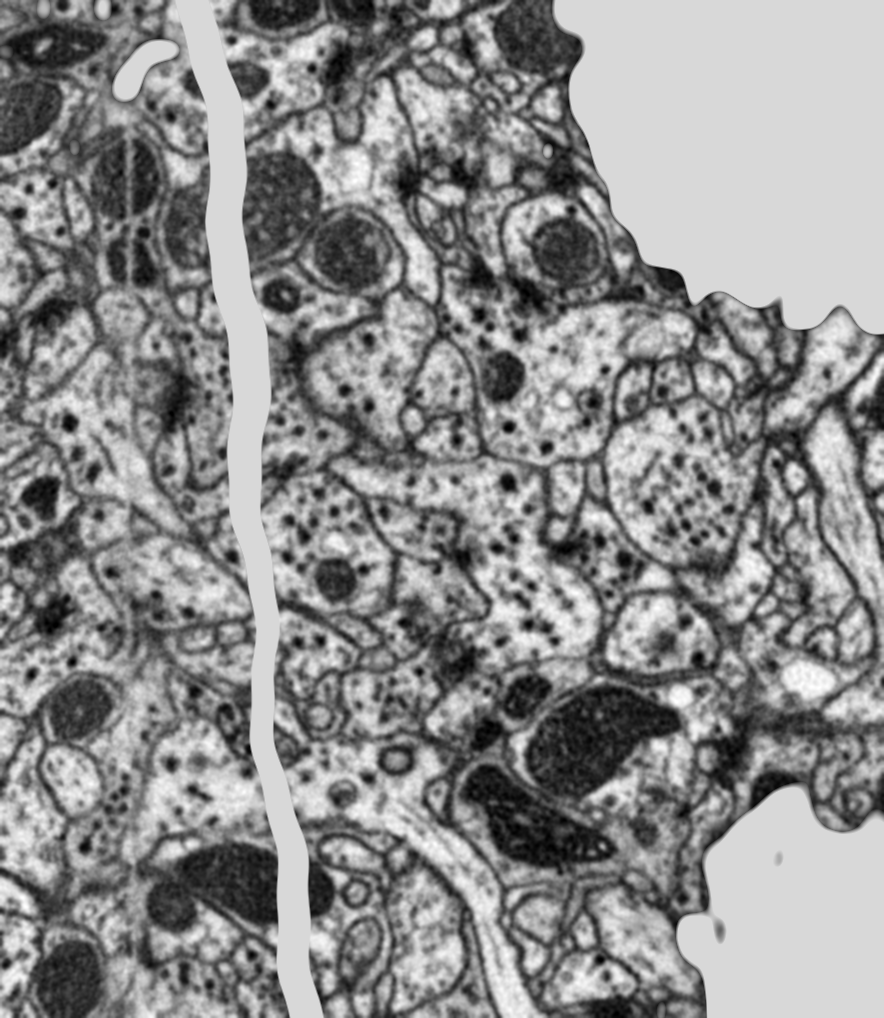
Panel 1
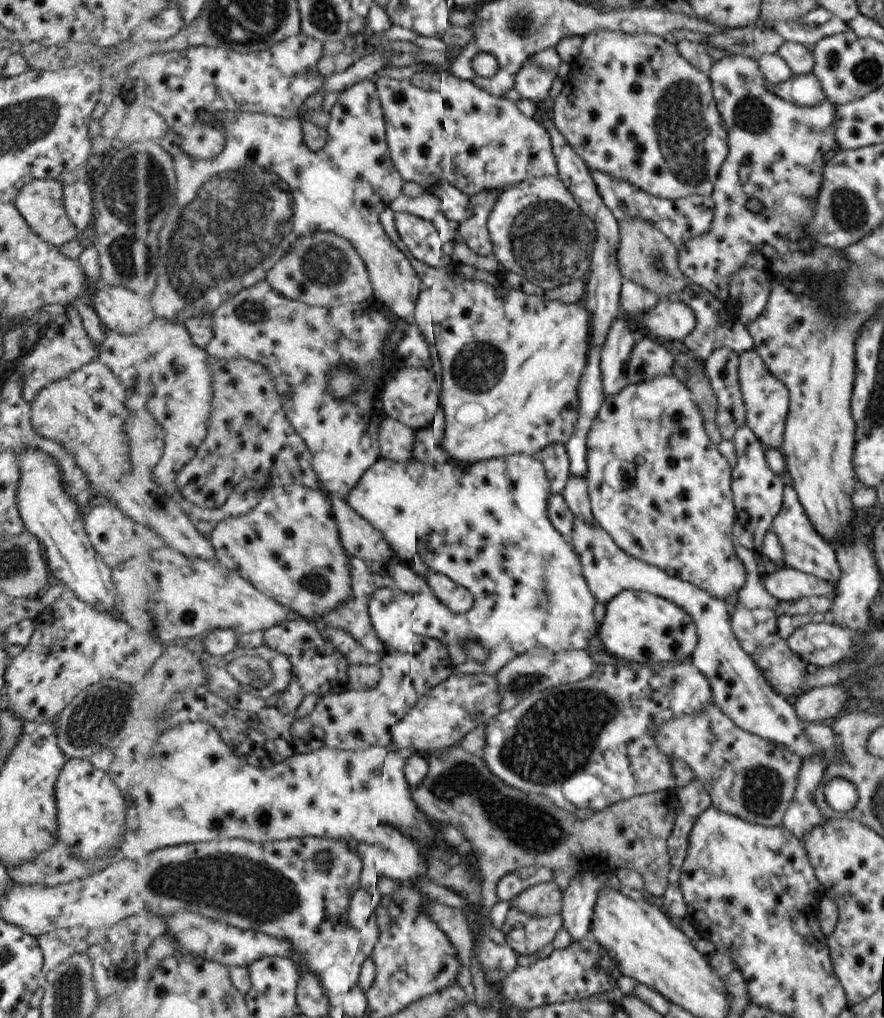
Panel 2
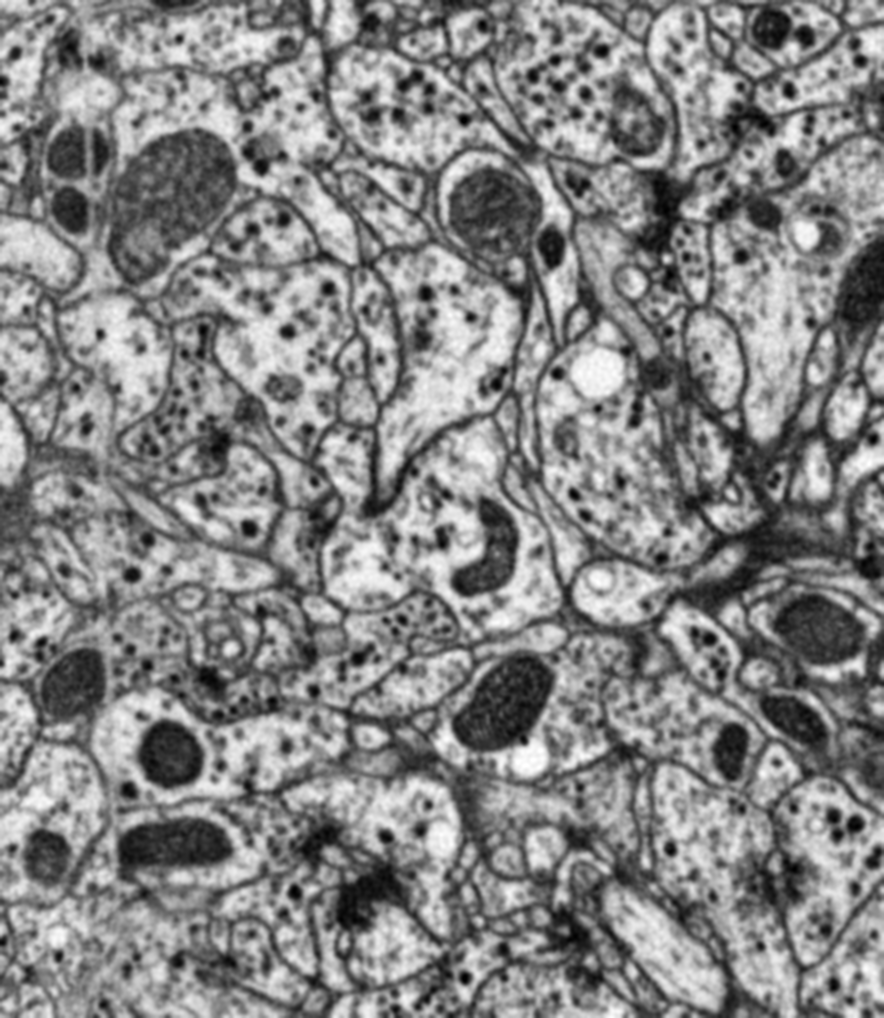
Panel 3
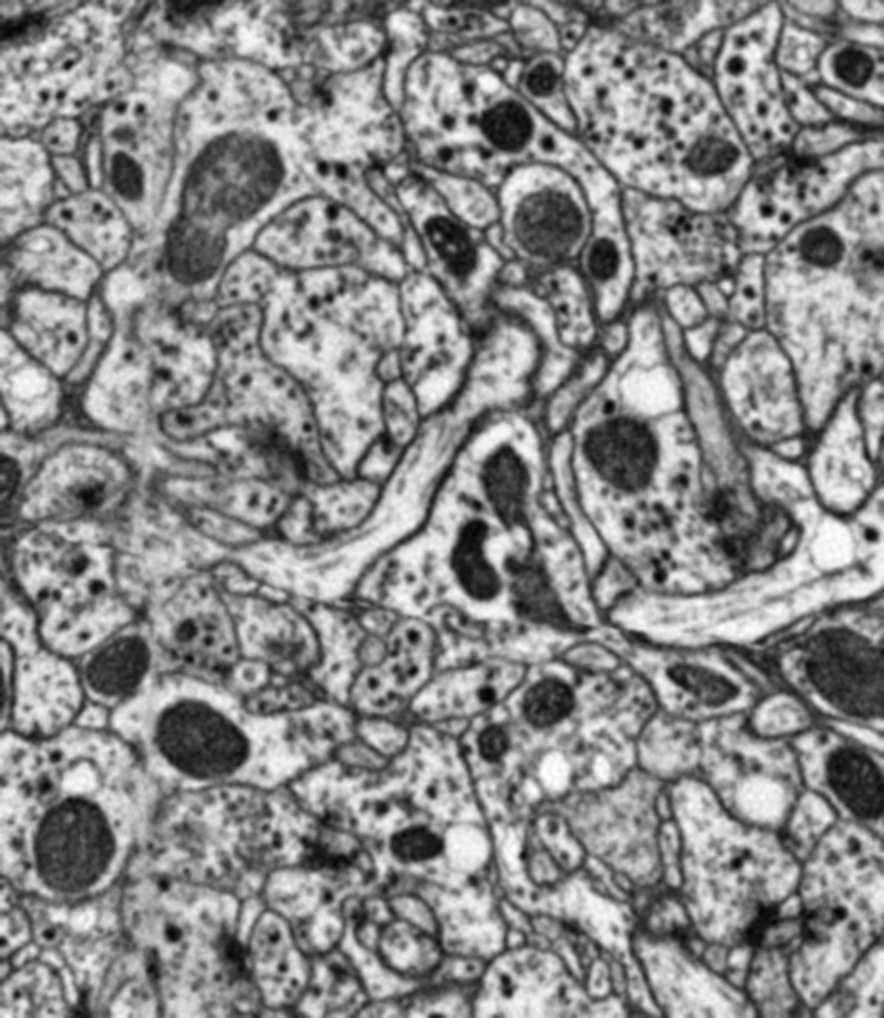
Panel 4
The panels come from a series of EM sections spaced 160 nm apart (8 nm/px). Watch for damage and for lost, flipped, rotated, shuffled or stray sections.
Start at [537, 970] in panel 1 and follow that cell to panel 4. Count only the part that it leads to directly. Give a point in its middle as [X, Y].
[564, 731]

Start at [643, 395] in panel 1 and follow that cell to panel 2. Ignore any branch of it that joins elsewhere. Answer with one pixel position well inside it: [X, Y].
[622, 339]

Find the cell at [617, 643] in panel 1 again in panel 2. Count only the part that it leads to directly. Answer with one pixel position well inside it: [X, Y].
[639, 627]

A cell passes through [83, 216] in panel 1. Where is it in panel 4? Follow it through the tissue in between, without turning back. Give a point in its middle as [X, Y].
[61, 138]

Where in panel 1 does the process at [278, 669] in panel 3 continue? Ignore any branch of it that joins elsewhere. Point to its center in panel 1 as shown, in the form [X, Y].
[312, 648]

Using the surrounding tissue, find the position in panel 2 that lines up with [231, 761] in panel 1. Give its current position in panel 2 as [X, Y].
[241, 770]

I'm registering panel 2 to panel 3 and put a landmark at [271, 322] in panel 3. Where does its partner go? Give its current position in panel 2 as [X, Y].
[317, 363]

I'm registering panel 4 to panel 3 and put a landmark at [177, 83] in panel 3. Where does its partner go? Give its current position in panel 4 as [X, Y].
[249, 73]

